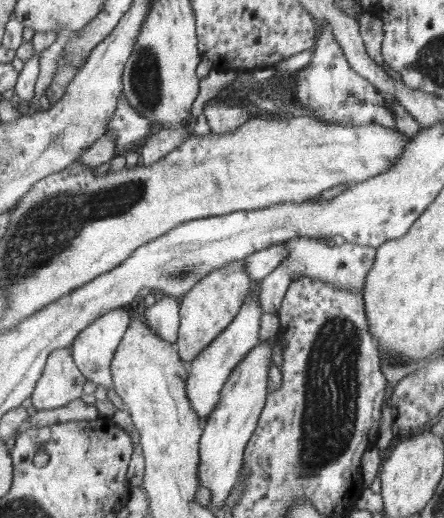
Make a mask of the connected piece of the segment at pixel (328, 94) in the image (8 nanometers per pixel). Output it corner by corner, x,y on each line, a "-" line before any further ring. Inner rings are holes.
323,24
323,30
312,50
311,62
294,73
293,77
299,104
311,107
322,121
345,123
354,127
377,123
396,129
396,119
390,104
386,103
384,95
374,84
352,69
344,48
340,47
334,28
330,24

